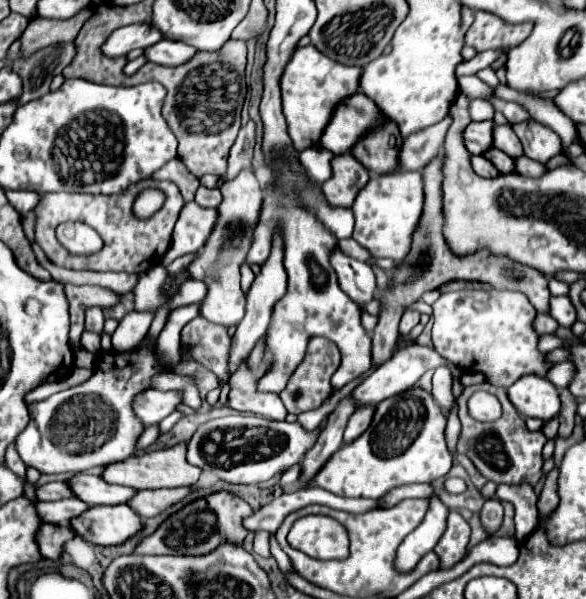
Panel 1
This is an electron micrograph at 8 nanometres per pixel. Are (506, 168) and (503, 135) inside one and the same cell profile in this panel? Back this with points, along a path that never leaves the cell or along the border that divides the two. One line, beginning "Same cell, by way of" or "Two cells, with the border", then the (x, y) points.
Two cells, with the border (493, 147), (498, 148), (498, 150), (505, 152), (508, 156), (511, 156), (515, 159)

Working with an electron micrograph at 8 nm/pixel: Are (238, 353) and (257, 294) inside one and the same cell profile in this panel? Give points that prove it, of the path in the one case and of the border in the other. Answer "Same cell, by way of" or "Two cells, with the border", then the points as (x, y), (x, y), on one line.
Same cell, by way of (248, 324)

